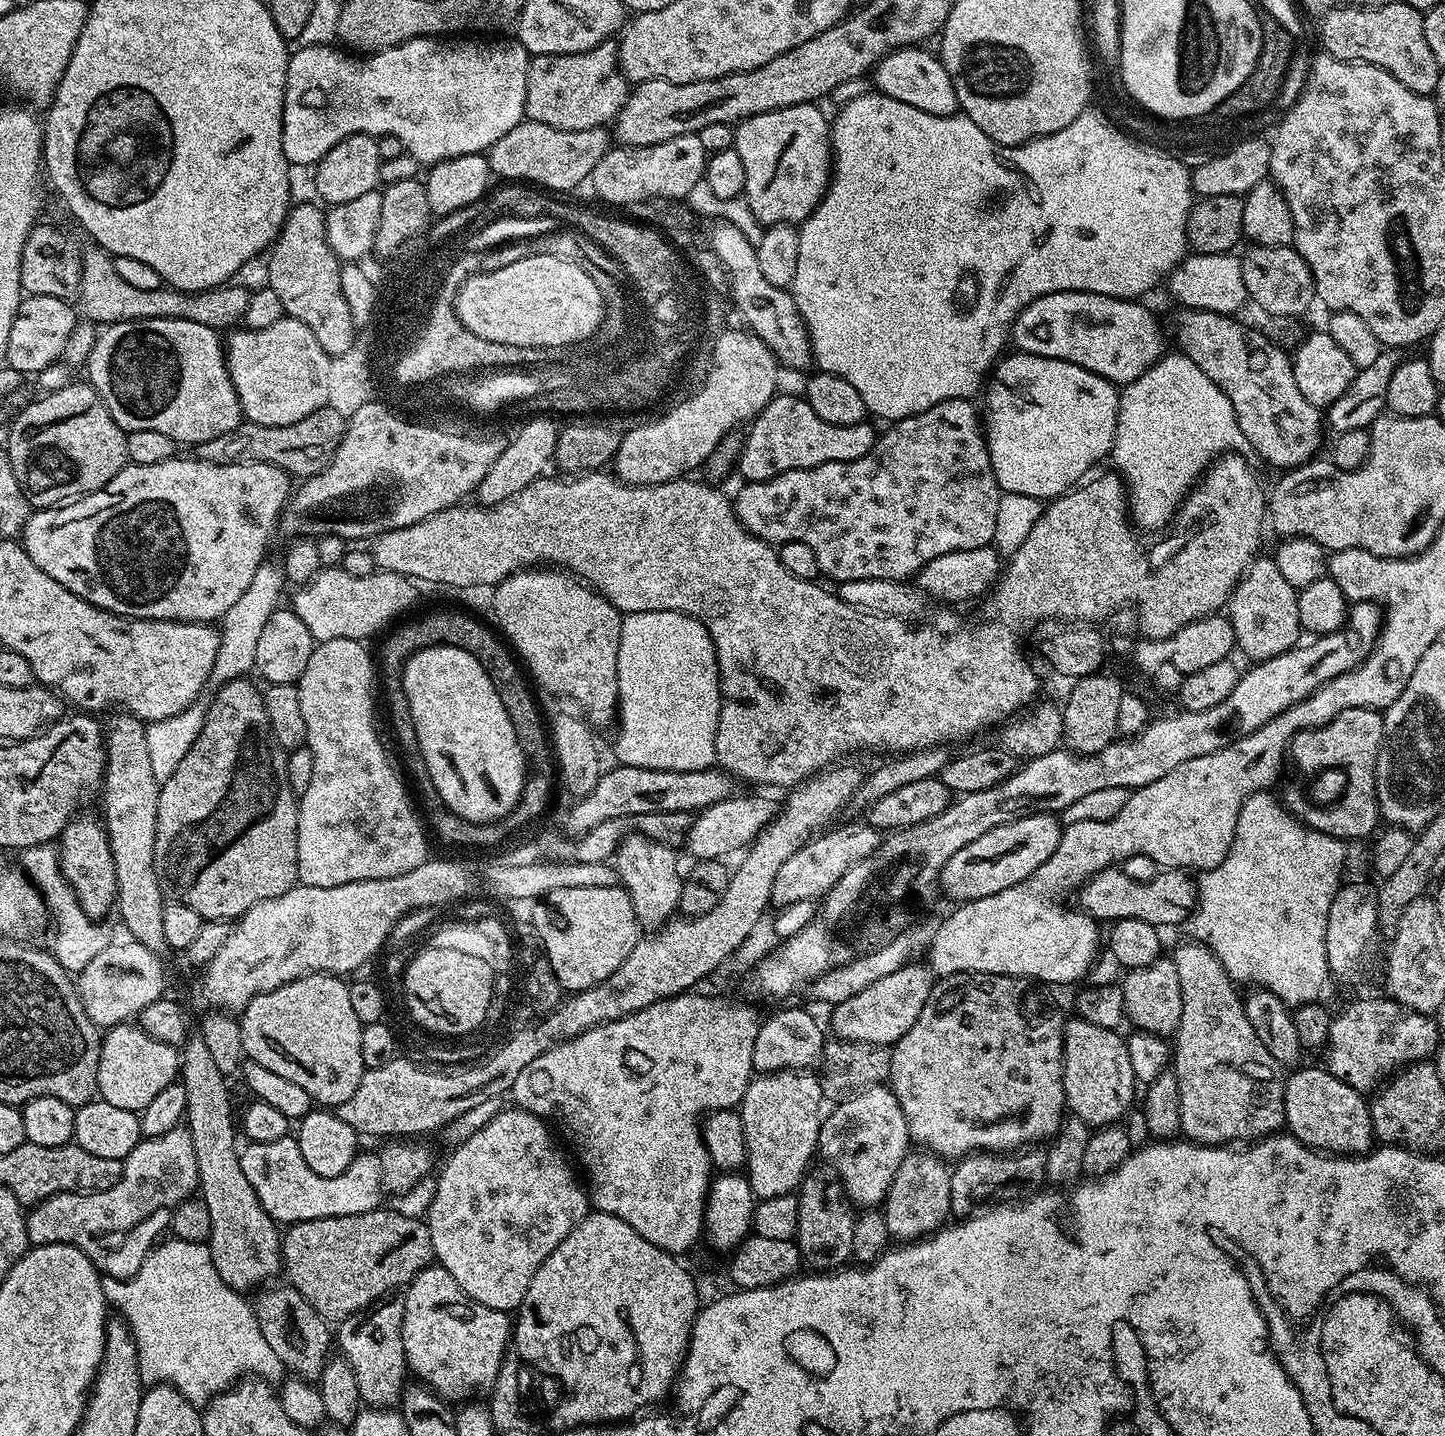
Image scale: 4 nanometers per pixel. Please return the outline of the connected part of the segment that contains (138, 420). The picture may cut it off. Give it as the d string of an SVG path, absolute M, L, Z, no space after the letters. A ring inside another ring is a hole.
M158 318L109 324L97 335L94 350L88 355L87 383L102 398L114 422L125 433L155 430L174 438L180 446L210 442L218 434L230 434L242 422L240 399L228 373L226 344L220 336L217 329L189 320Z

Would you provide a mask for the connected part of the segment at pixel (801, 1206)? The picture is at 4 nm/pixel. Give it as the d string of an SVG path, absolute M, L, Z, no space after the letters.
M805 1175L798 1189L798 1226L795 1242L805 1265L813 1264L816 1272L843 1268L852 1260L854 1246L854 1208L839 1183L827 1184L820 1176Z

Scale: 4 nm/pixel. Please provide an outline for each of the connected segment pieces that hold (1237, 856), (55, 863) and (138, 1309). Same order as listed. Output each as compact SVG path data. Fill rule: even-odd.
M1271 791L1255 792L1250 794L1250 798L1246 798L1246 802L1242 802L1242 810L1238 814L1238 822L1234 830L1234 842L1230 846L1230 850L1226 854L1226 858L1222 858L1222 862L1218 862L1218 866L1203 869L1199 873L1200 880L1195 881L1196 886L1196 907L1189 915L1188 919L1182 925L1182 931L1185 932L1189 941L1204 944L1211 949L1218 959L1222 962L1222 966L1228 972L1228 977L1237 985L1243 986L1259 986L1270 990L1274 994L1278 994L1278 998L1282 998L1282 1002L1289 1006L1299 1006L1302 1004L1314 1004L1321 999L1320 991L1324 988L1324 983L1330 980L1328 971L1328 959L1326 958L1326 918L1330 918L1330 902L1334 902L1334 894L1340 889L1344 872L1344 859L1347 858L1348 852L1345 841L1324 834L1318 830L1308 827L1301 820L1297 820L1295 816L1285 808L1279 799L1272 797Z
M52 844L25 848L22 856L24 856L22 867L33 884L40 889L40 894L44 897L44 905L48 908L50 924L56 927L52 932L50 951L69 974L78 974L84 969L86 962L92 961L110 943L110 936L103 928L105 925L93 920L82 910L76 891L68 885L68 879L62 874L60 857Z
M165 1239L148 1253L138 1274L128 1280L104 1276L102 1290L105 1300L114 1306L115 1311L117 1308L121 1312L117 1313L132 1332L138 1350L141 1385L169 1384L200 1408L249 1374L263 1378L273 1386L285 1379L286 1369L282 1358L278 1358L270 1342L266 1342L266 1334L262 1334L262 1326L256 1321L253 1305L249 1301L247 1304L244 1301L247 1299L241 1293L222 1282L218 1270L214 1270L214 1258L210 1258L207 1243Z

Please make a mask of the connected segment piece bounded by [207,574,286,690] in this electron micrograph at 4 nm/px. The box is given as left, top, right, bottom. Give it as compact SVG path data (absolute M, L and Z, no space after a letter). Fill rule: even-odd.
M257 574L254 582L250 582L250 586L246 586L244 593L238 597L238 602L234 602L234 606L230 606L230 610L226 610L226 614L219 621L220 645L218 646L218 658L214 660L214 670L208 679L209 689L215 690L221 688L226 682L247 677L248 671L251 673L255 669L254 653L258 650L258 638L263 628L266 627L270 614L274 614L281 603L280 587L286 584L283 575L264 575Z

